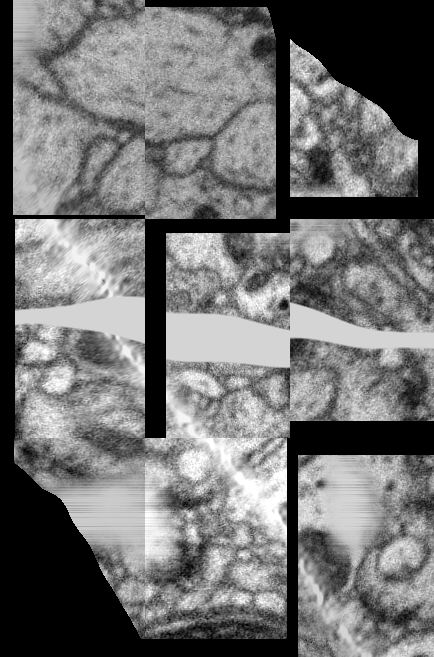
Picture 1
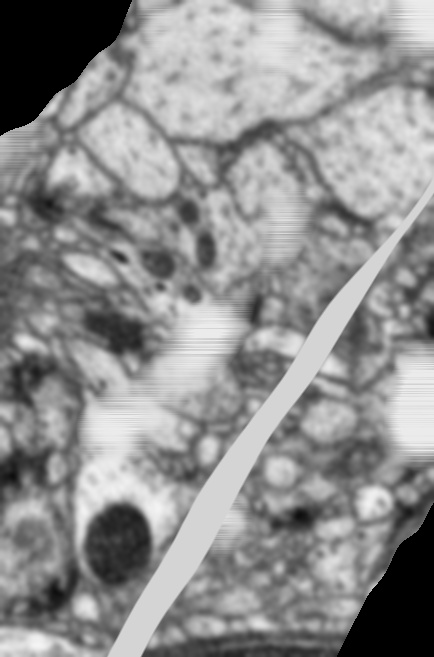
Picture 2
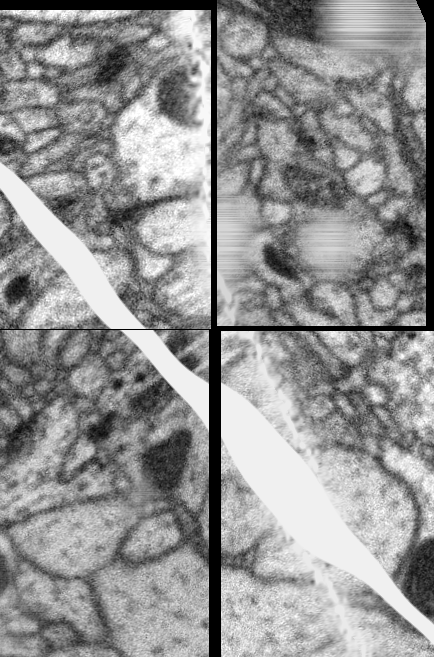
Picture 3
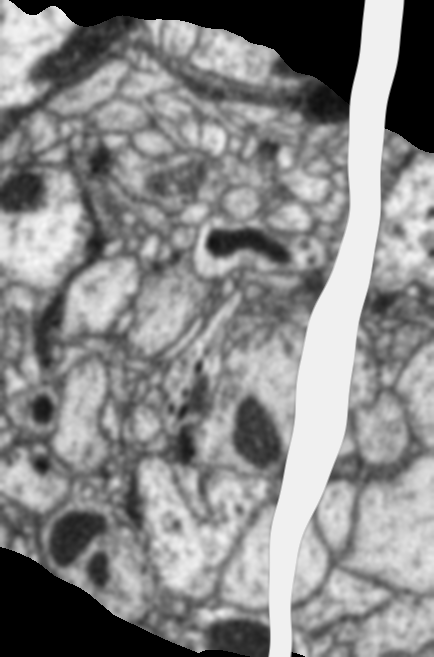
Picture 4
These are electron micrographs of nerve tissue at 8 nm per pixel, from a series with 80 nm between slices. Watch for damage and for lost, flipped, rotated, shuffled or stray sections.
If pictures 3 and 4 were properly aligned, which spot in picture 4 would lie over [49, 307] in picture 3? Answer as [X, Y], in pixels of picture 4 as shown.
[72, 399]

